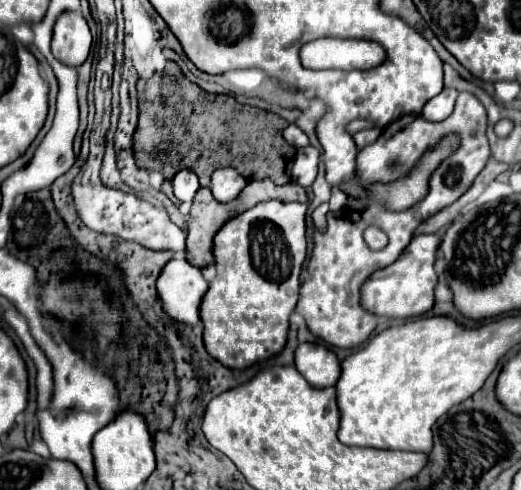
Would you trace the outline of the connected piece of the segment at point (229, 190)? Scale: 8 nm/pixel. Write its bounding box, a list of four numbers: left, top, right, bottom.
[210,169,246,203]

